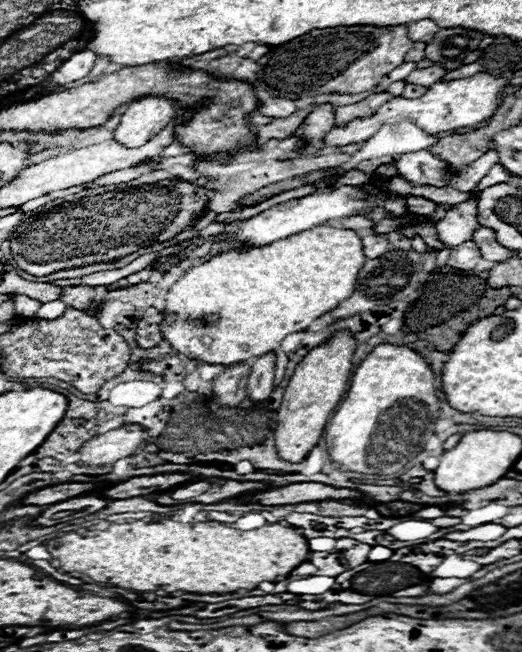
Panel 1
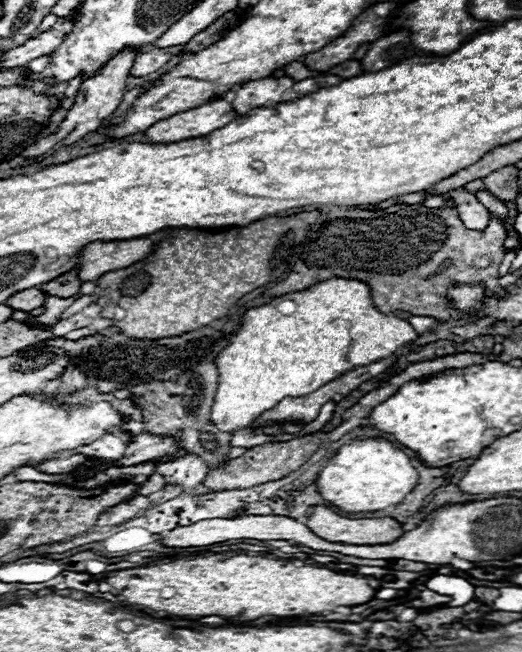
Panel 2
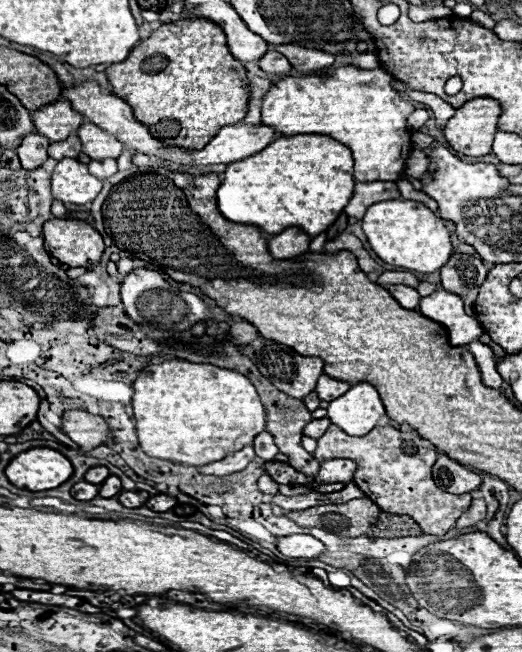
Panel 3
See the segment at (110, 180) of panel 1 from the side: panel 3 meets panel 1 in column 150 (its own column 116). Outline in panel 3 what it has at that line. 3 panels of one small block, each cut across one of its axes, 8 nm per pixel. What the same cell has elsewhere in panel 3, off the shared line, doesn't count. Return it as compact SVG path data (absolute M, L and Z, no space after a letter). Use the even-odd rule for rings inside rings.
M106 158L106 160L90 160L88 170L90 170L90 174L98 176L100 180L104 180L104 178L108 178L108 176L112 176L112 174L118 172L116 160L114 160L114 158Z

